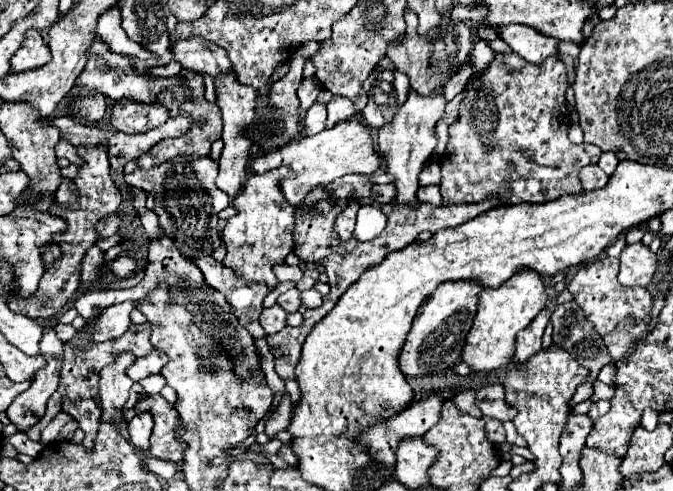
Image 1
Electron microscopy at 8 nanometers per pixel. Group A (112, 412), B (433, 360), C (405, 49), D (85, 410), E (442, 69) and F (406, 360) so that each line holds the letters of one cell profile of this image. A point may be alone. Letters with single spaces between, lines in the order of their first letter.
A
B F
C E
D

